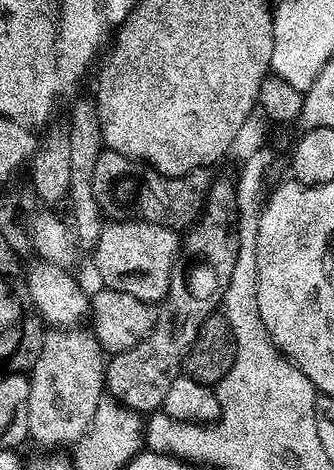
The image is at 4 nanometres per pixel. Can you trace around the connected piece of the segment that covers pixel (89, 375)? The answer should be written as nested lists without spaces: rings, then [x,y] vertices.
[[[47,334],[44,346],[30,370],[30,399],[28,400],[28,431],[40,441],[53,441],[60,445],[63,441],[79,442],[88,425],[92,422],[94,411],[106,393],[106,357],[99,341],[93,335],[78,334],[72,337]]]

